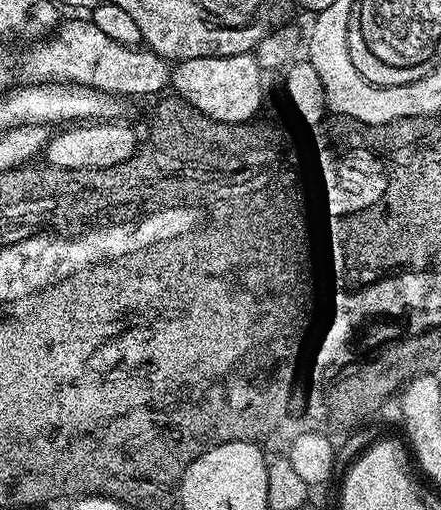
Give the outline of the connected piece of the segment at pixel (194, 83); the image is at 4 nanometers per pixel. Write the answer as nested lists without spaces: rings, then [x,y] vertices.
[[[251,53],[232,57],[206,57],[185,59],[174,66],[170,84],[174,92],[190,103],[199,113],[223,121],[226,125],[238,125],[252,120],[263,101],[263,77],[260,65]]]

